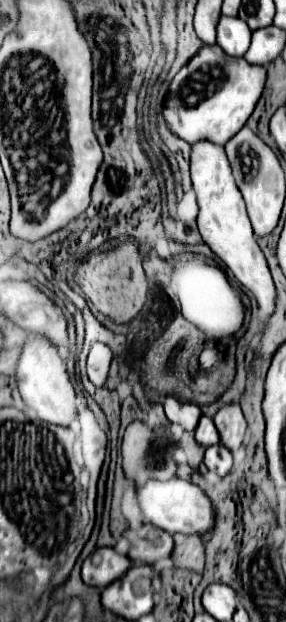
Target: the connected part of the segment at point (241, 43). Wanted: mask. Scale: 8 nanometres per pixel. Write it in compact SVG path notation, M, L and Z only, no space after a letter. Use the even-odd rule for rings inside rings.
M222 16L218 22L218 44L228 56L244 56L250 48L252 30L236 16Z

